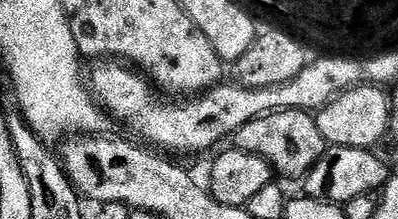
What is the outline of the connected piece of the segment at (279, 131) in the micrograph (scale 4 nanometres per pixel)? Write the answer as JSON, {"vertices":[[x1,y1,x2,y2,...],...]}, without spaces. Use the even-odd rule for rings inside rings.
{"vertices":[[271,112,268,116,260,116,257,120,246,122,234,133,234,144,244,152,258,154,258,158,267,162,277,177,303,178,324,157,326,151,324,139,316,125,316,117,310,112]]}

